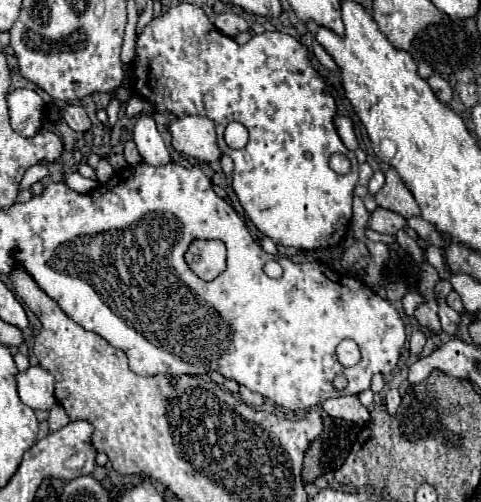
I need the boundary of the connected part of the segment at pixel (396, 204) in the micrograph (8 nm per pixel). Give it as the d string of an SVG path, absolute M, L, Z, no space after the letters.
M389 168L389 172L385 174L387 182L385 186L375 194L375 200L381 208L387 208L391 212L397 212L405 218L411 216L419 216L419 206L413 198L413 194L405 188L405 184L401 182L401 178L397 176L397 172L393 168Z

